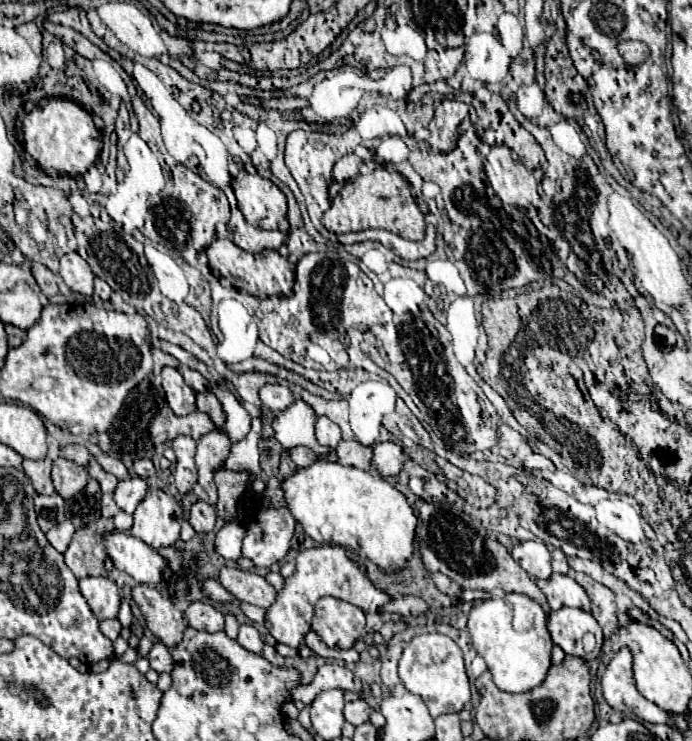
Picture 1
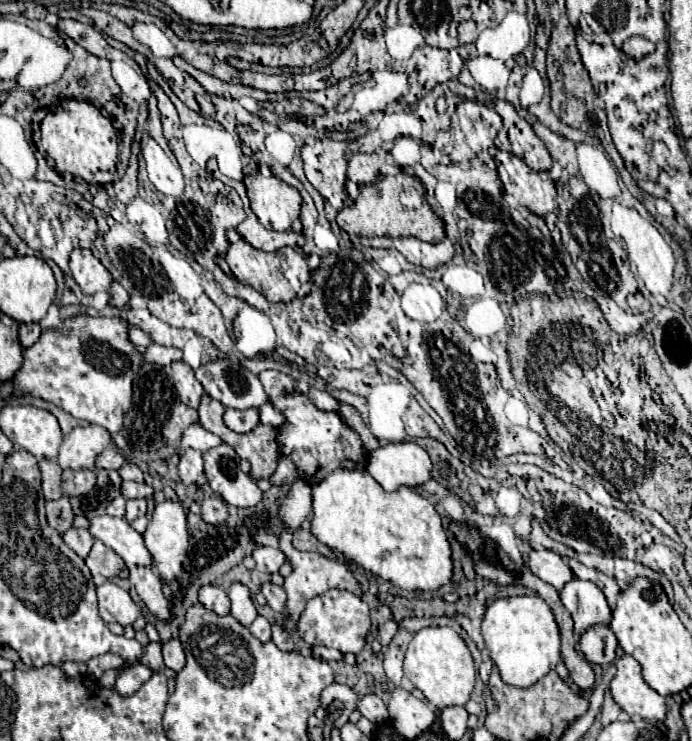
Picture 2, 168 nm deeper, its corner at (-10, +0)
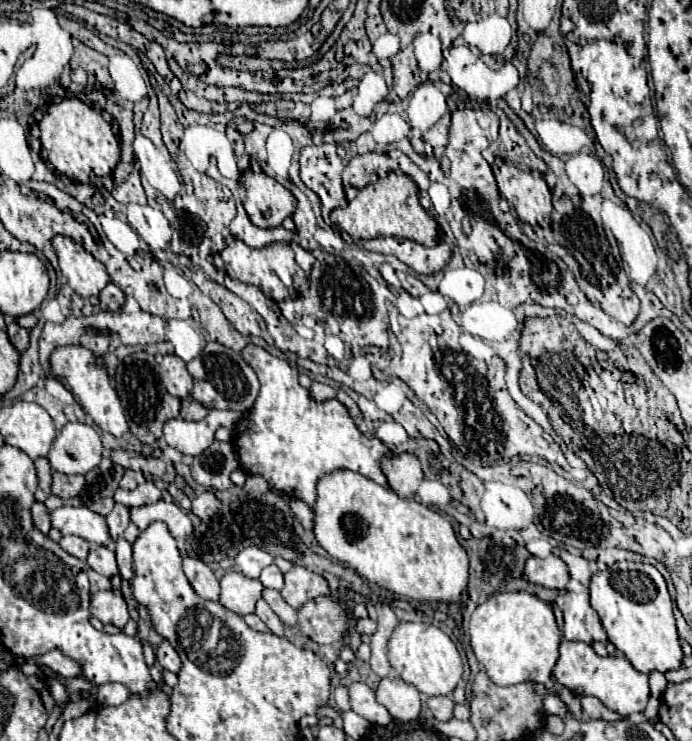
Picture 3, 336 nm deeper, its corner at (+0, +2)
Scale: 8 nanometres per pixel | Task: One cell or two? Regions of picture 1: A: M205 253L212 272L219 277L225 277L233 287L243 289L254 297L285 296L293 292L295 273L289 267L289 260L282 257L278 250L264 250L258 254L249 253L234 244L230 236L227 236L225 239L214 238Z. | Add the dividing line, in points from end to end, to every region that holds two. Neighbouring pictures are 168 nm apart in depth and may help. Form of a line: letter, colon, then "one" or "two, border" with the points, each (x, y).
A: one

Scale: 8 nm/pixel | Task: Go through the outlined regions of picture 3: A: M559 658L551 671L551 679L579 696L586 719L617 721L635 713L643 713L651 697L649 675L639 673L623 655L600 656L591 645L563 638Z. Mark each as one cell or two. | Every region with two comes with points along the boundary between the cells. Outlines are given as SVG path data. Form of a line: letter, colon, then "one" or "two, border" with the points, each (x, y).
A: two, border (580, 698), (588, 695), (596, 696), (621, 717)

